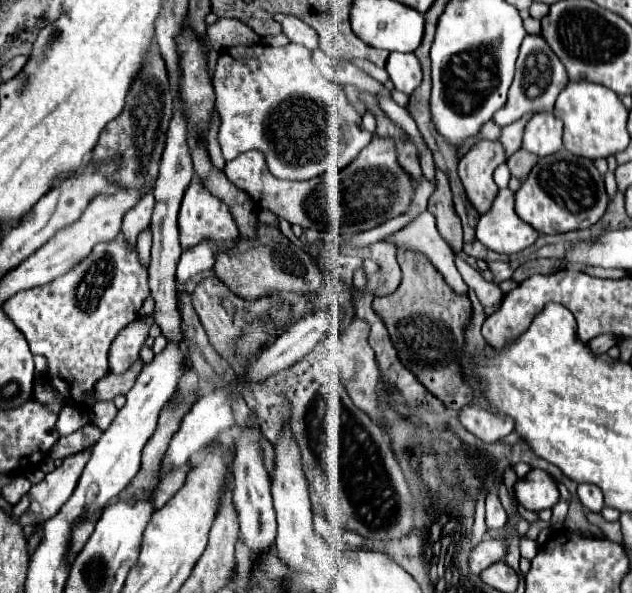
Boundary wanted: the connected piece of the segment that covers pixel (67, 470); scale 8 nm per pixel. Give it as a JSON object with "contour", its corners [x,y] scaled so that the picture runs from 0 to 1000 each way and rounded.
{"contour":[[[134,757],[128,764],[119,764],[116,771],[106,771],[97,788],[90,788],[84,798],[74,798],[65,815],[46,825],[49,852],[46,862],[30,875],[30,885],[36,885],[40,902],[52,899],[55,889],[68,885],[74,875],[93,865],[93,858],[112,838],[134,781],[141,777],[141,767],[144,761]]]}

